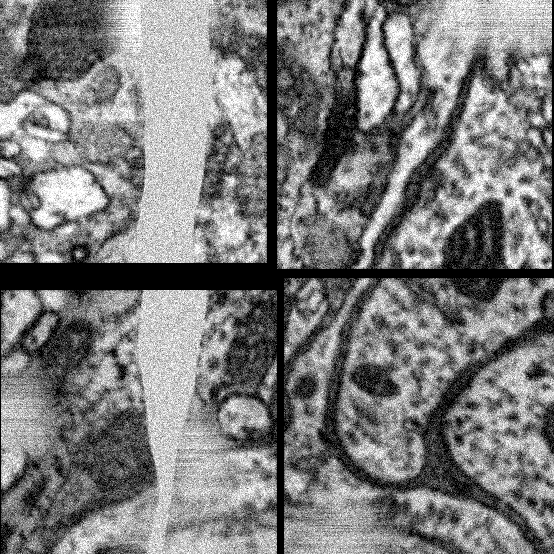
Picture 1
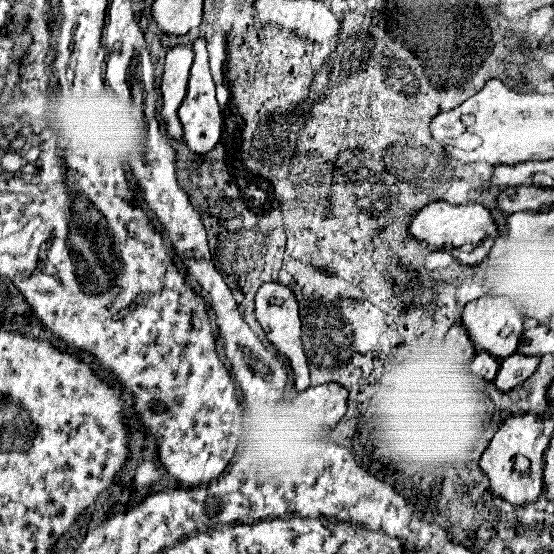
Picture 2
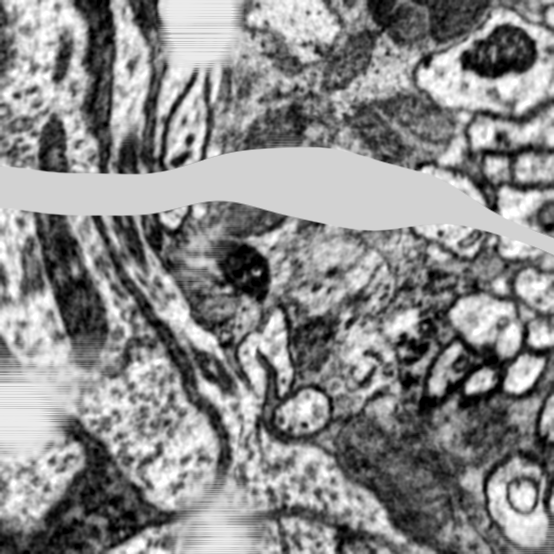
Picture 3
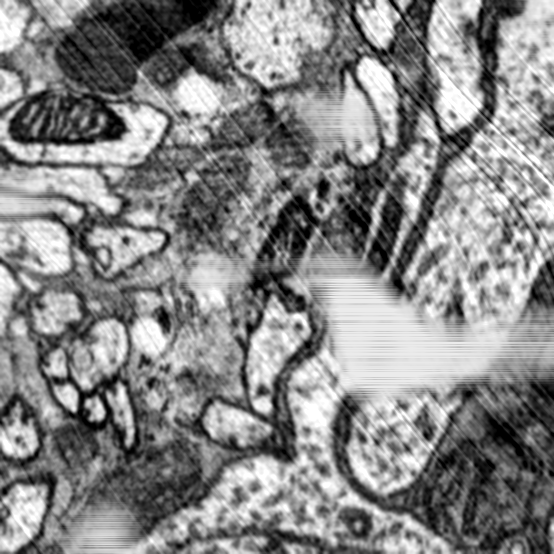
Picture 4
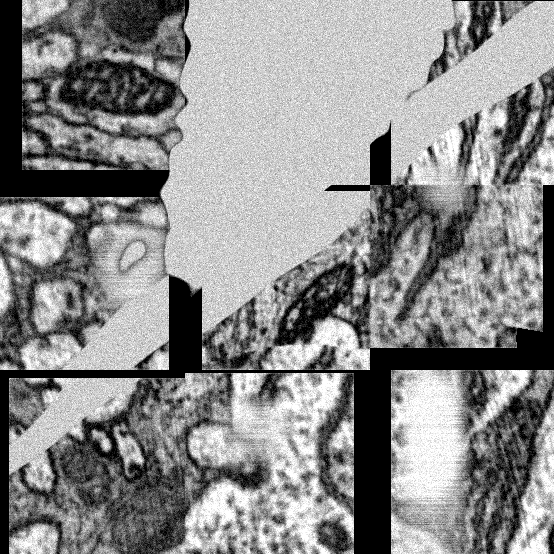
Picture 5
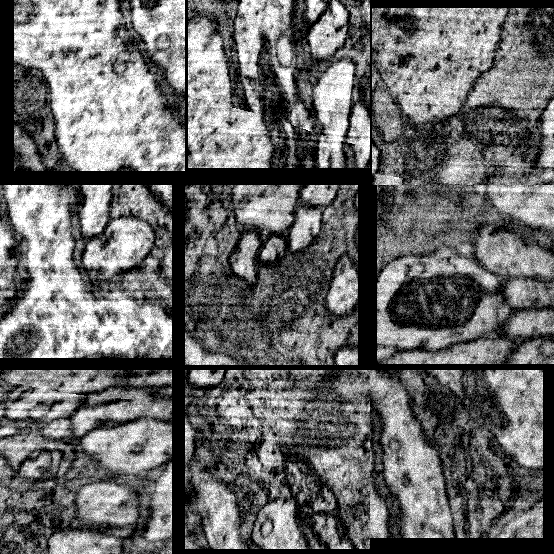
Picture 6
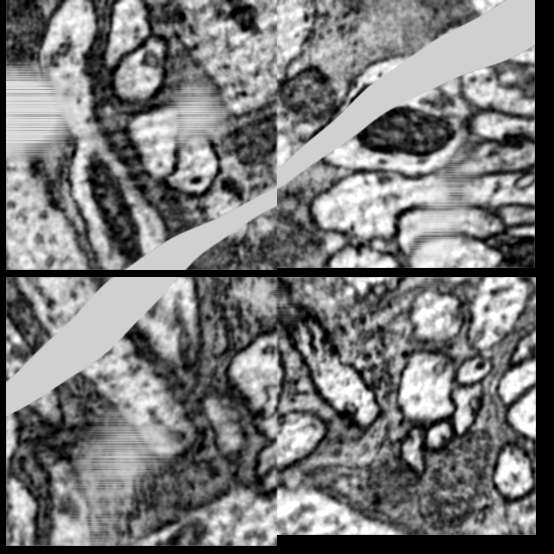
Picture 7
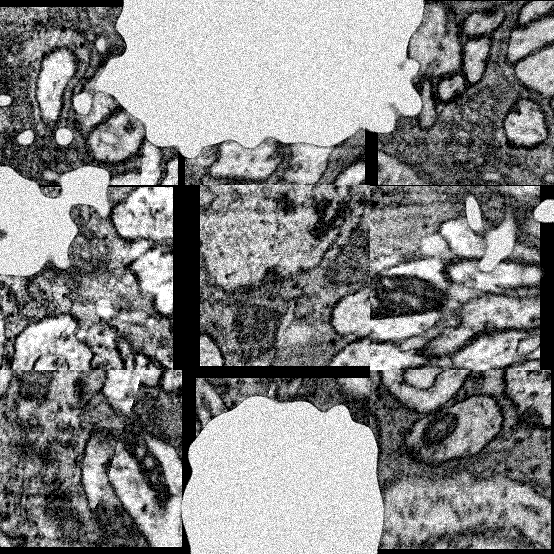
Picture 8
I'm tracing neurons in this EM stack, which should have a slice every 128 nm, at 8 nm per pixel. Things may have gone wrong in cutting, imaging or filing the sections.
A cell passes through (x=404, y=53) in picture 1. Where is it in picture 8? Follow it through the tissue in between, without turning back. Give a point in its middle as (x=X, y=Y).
(x=131, y=381)

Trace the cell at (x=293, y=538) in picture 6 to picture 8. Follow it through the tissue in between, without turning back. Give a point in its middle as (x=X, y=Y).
(x=56, y=336)

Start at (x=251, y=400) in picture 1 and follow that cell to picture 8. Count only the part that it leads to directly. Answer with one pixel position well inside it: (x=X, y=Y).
(x=463, y=430)

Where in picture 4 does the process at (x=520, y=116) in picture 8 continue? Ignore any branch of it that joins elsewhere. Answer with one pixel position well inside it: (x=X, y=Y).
(x=17, y=439)

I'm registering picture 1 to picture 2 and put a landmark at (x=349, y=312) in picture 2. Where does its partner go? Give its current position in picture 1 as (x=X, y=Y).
(x=239, y=331)

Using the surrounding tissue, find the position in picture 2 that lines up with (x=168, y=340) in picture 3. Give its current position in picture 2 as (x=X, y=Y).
(x=177, y=292)

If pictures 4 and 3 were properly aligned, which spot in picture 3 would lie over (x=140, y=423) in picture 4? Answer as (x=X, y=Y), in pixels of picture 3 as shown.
(x=403, y=419)

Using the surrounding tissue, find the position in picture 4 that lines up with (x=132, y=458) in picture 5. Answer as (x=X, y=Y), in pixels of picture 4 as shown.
(x=127, y=442)

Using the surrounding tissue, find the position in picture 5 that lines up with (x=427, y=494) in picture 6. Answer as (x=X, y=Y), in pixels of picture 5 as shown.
(x=523, y=523)

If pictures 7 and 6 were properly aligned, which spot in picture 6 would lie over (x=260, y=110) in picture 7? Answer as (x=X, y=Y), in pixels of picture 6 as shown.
(x=424, y=125)

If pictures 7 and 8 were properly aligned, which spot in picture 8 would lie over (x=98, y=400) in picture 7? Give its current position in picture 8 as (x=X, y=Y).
(x=281, y=392)

